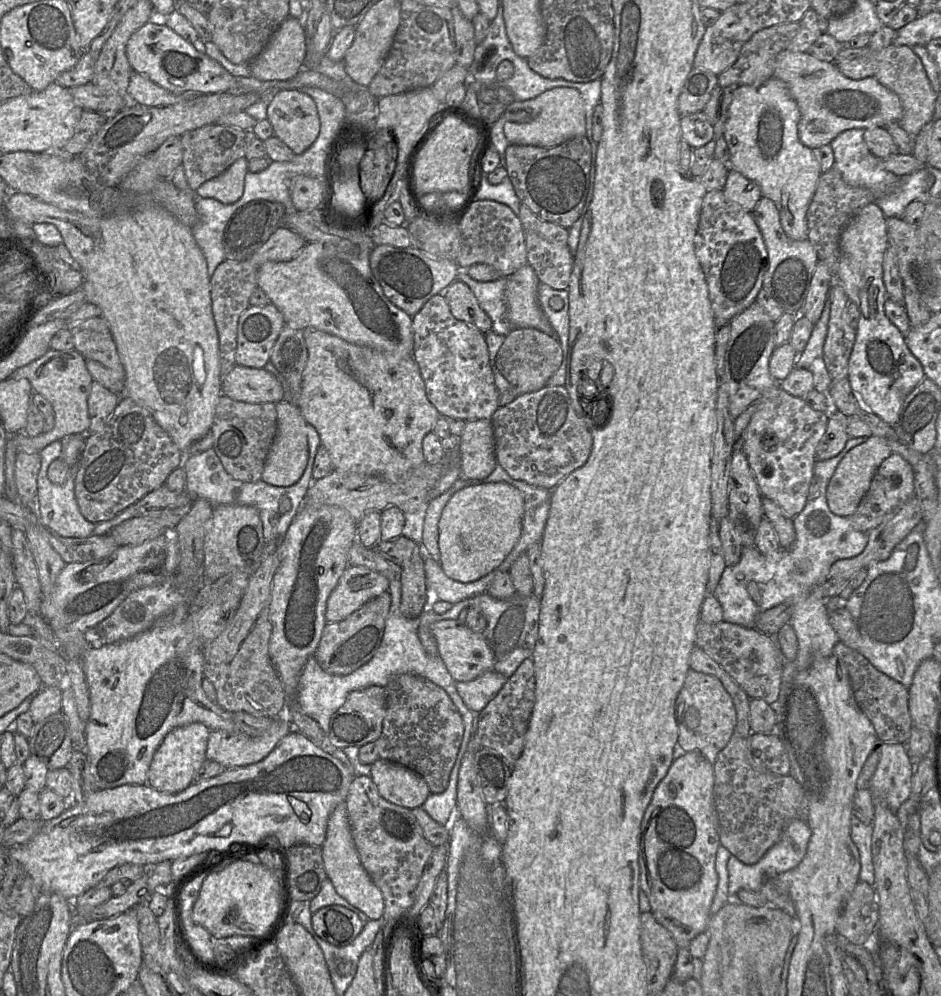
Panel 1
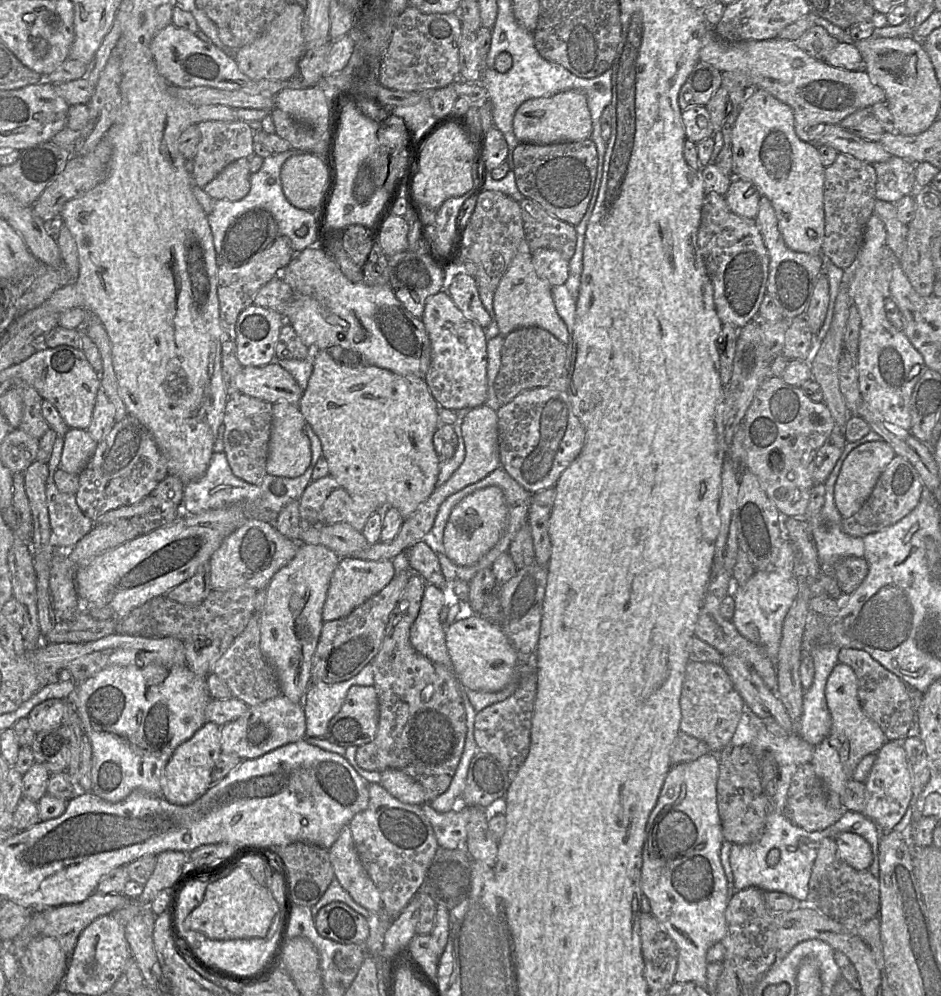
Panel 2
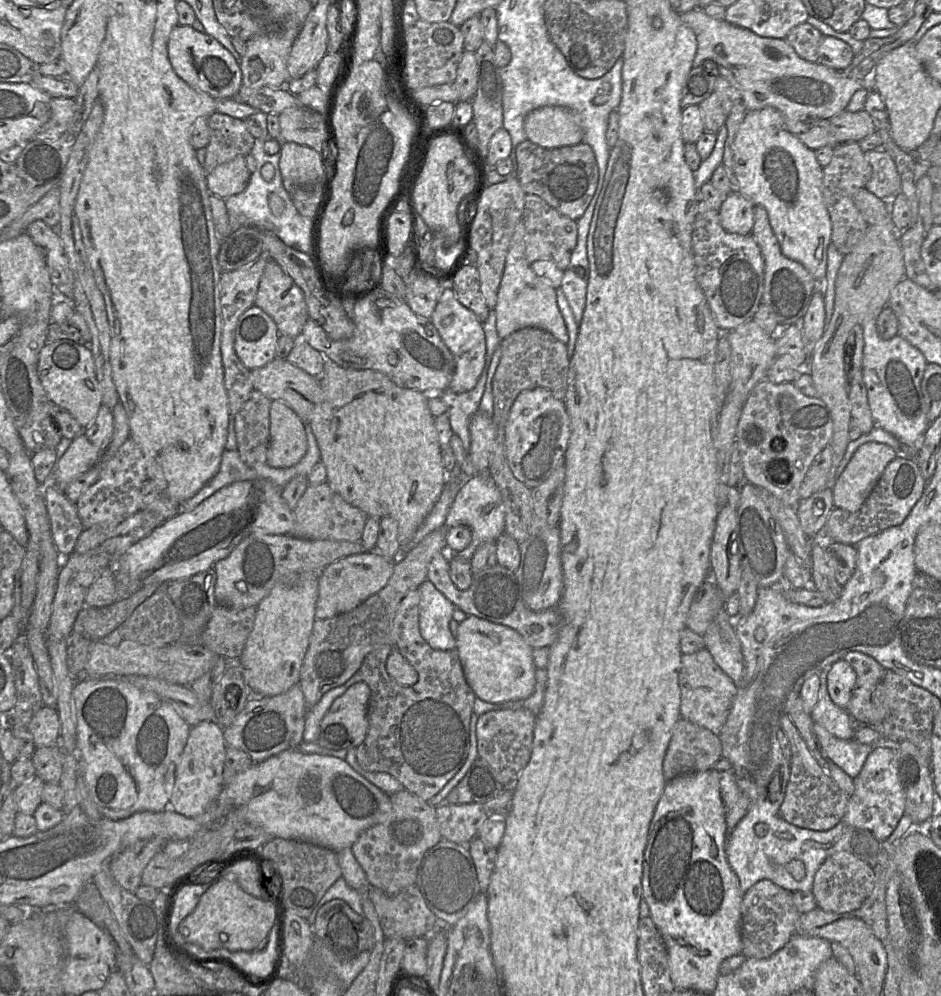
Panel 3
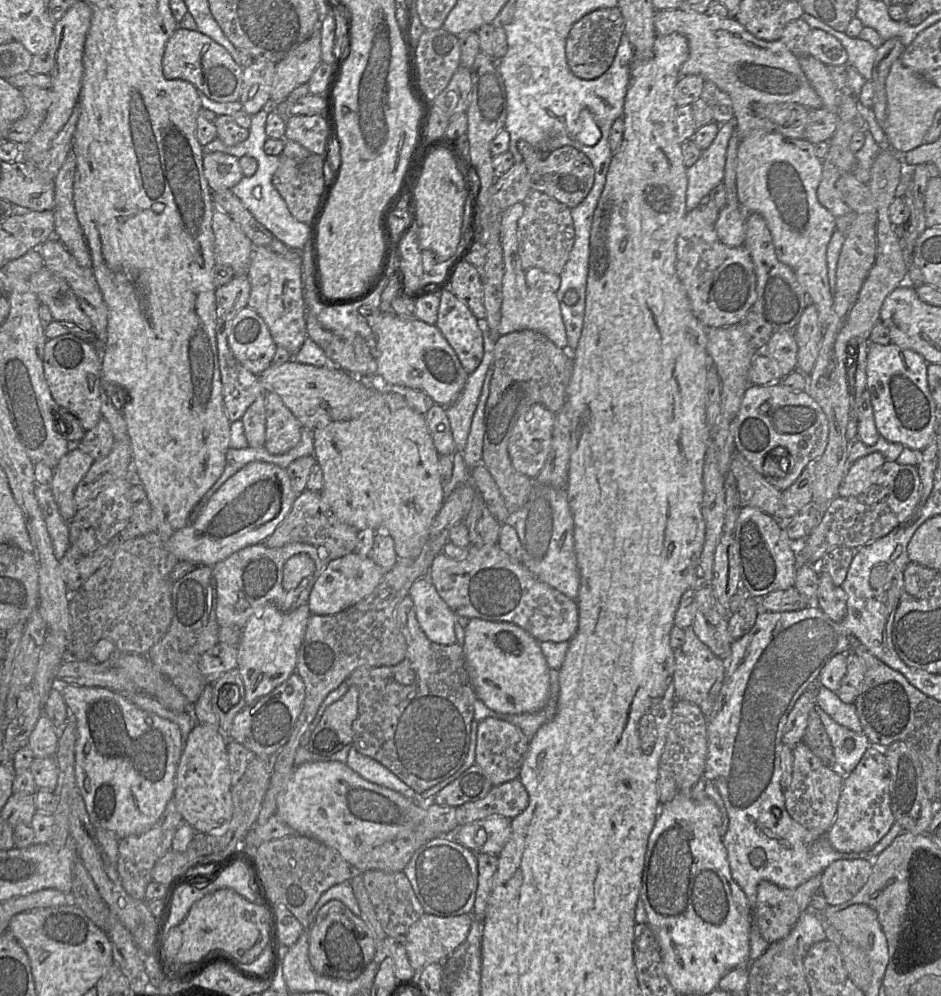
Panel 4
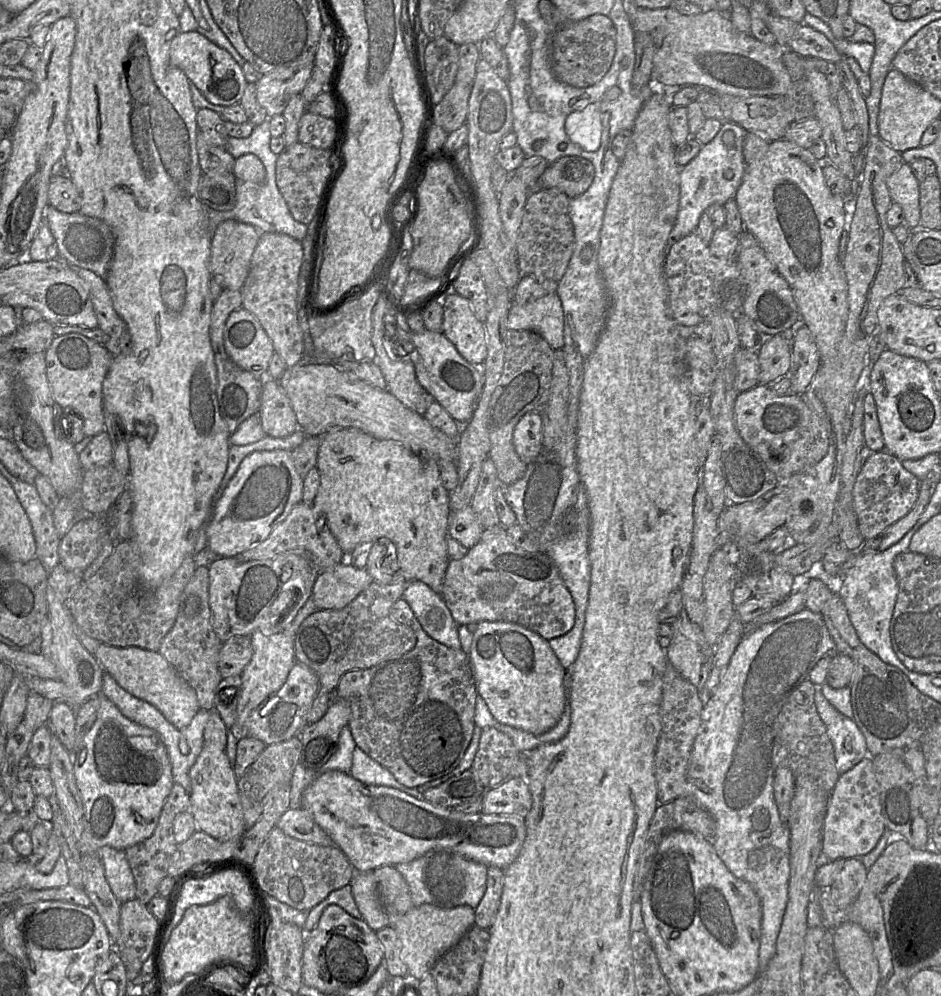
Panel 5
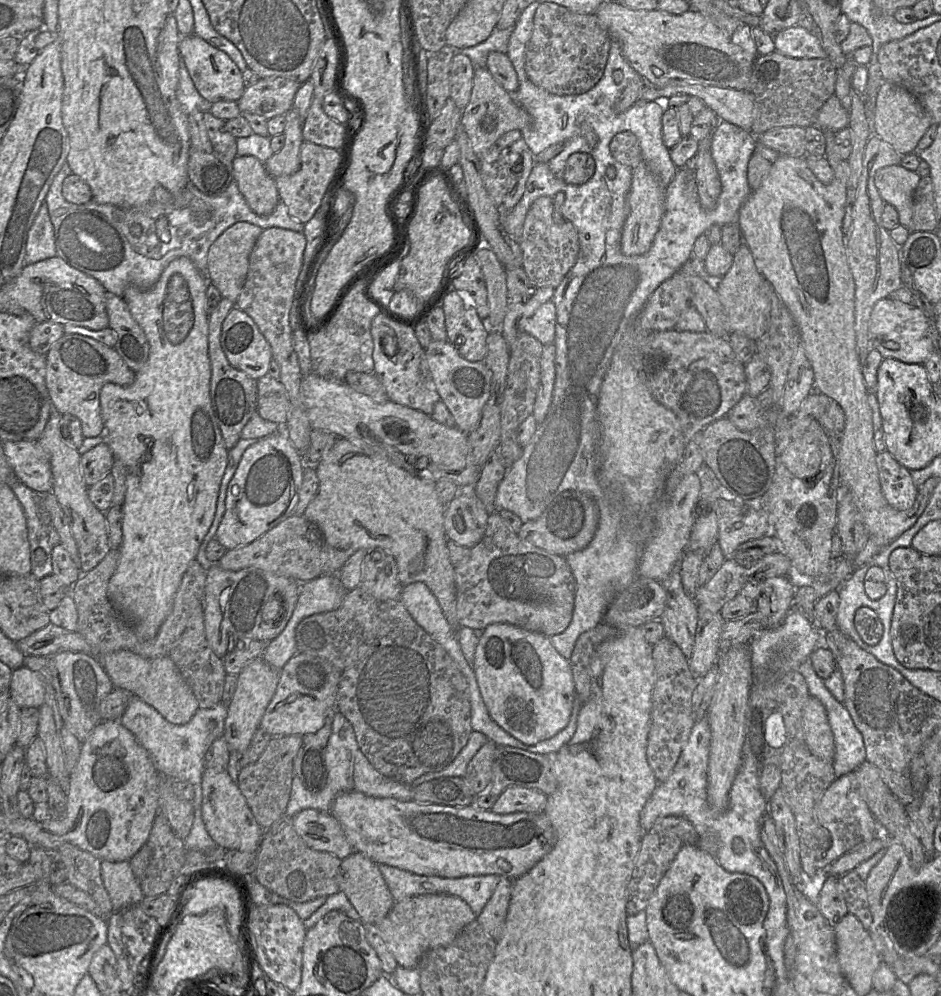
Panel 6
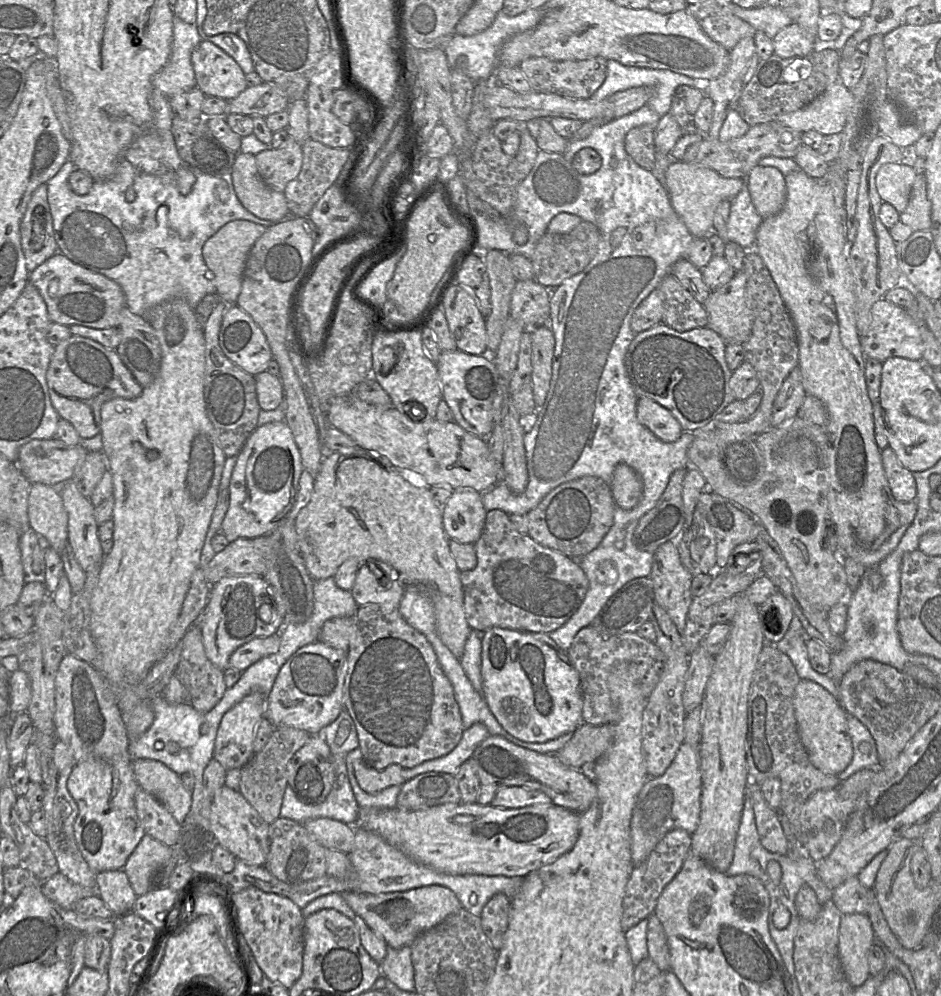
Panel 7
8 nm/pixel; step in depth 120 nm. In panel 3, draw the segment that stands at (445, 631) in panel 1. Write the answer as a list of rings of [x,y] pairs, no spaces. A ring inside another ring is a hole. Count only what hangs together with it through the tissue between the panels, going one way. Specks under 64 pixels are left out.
[[[468,615],[459,623],[456,647],[465,678],[476,697],[491,703],[529,698],[535,690],[533,648],[514,629]]]

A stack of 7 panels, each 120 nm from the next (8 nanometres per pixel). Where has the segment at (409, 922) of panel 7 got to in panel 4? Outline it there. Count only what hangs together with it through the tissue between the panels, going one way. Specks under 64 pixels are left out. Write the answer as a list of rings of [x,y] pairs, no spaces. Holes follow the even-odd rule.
[[[472,913],[452,917],[439,917],[431,914],[421,916],[406,934],[406,950],[412,967],[420,972],[430,964],[445,961],[466,940],[473,918]]]

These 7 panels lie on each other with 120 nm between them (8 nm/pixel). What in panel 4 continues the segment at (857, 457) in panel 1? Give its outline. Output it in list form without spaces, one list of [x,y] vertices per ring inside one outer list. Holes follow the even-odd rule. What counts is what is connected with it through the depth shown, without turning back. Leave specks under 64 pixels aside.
[[[873,452],[856,460],[846,471],[838,490],[838,496],[858,496],[875,481],[878,471],[885,462],[884,456]]]

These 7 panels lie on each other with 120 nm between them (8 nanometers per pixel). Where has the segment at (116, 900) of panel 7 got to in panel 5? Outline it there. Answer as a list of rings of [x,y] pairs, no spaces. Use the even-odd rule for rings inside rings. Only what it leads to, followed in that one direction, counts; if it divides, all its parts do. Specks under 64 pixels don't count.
[[[103,846],[99,849],[99,858],[106,880],[119,903],[136,899],[135,881],[125,851]]]

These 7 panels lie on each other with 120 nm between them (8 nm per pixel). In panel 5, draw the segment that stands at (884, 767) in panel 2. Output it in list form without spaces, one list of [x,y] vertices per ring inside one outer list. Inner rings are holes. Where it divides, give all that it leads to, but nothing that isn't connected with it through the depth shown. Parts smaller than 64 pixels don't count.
[[[867,755],[847,772],[840,774],[829,796],[824,821],[821,860],[862,858],[878,843],[886,830],[872,757]]]

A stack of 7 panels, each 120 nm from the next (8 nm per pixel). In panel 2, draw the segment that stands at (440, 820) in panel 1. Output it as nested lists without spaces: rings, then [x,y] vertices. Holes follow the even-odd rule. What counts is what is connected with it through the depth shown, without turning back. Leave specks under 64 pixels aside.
[[[467,733],[464,751],[448,789],[429,803],[435,811],[446,813],[460,804],[460,797],[465,788],[469,764],[477,750],[478,746],[474,733]]]

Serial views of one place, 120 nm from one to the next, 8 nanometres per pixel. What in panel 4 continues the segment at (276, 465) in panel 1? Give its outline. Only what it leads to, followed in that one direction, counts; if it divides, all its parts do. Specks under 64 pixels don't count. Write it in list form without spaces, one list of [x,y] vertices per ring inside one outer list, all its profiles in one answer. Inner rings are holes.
[[[266,392],[265,411],[264,447],[272,455],[283,455],[300,442],[302,425],[276,393]]]

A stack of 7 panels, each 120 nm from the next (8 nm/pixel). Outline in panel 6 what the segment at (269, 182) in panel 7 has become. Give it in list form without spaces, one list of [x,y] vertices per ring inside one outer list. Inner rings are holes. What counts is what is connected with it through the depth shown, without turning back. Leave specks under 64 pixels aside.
[[[291,108],[285,114],[284,145],[279,152],[273,153],[263,164],[274,178],[291,175],[300,167],[300,146],[302,144],[302,123],[297,112]]]

